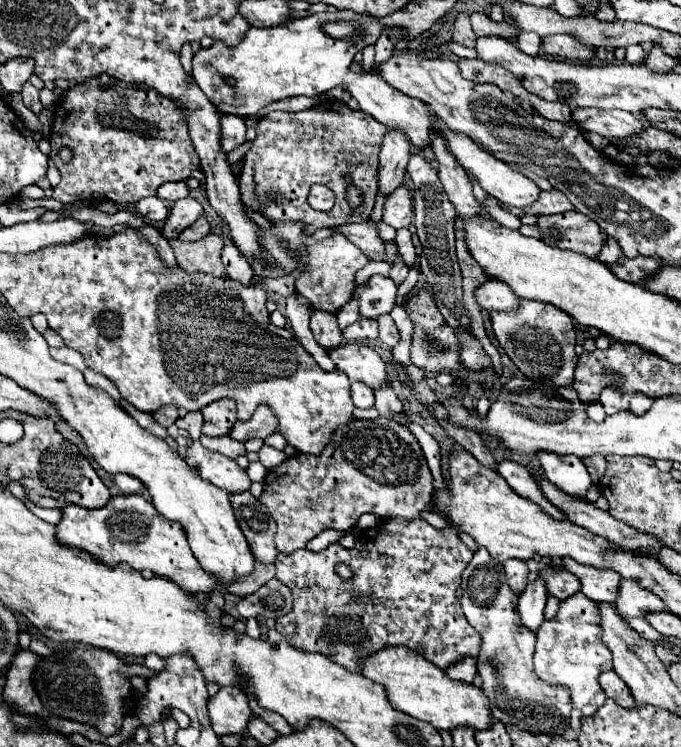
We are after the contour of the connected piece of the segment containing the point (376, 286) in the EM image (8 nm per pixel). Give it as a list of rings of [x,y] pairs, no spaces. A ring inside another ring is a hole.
[[[375,274],[365,284],[355,284],[353,298],[359,302],[359,314],[363,318],[377,318],[395,306],[397,288],[391,278]]]

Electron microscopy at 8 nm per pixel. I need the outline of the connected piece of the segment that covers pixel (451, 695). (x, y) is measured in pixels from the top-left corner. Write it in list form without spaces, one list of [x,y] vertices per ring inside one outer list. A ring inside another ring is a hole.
[[[391,646],[365,658],[363,676],[385,686],[389,704],[395,710],[429,722],[437,730],[453,730],[461,726],[473,730],[489,730],[493,726],[491,706],[487,696],[483,694],[483,688],[471,682],[449,678],[443,668],[425,660],[421,654],[407,646]]]

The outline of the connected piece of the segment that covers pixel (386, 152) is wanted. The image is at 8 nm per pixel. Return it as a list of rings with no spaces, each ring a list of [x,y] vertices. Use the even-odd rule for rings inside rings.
[[[387,128],[379,154],[379,190],[391,194],[403,180],[411,154],[411,142],[399,128]]]

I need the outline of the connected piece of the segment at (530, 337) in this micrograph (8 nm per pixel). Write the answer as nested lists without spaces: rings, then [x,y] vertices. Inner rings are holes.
[[[523,300],[519,314],[491,312],[491,322],[501,348],[527,378],[551,380],[555,386],[571,386],[575,382],[575,326],[569,314],[551,304]]]

